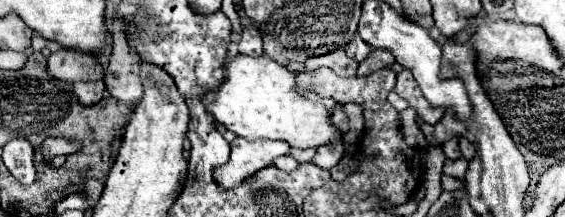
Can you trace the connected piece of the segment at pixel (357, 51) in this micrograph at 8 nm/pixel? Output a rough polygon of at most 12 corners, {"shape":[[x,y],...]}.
{"shape":[[355,35],[347,45],[347,55],[361,63],[371,47]]}

